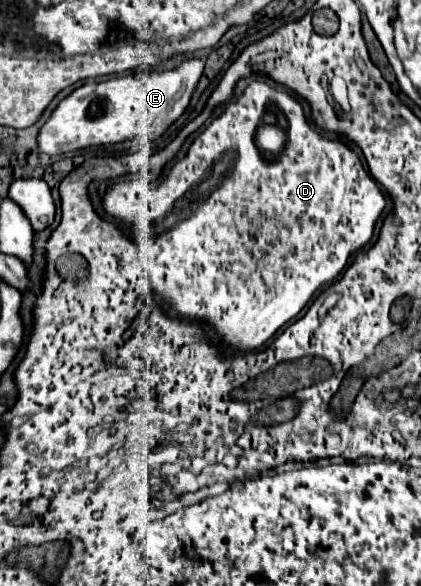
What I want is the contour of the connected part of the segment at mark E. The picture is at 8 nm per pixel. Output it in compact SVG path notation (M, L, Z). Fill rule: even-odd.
M193 57L193 59L181 61L175 69L151 71L151 73L141 71L135 75L129 73L129 75L113 77L113 79L107 79L101 83L85 83L85 85L77 87L63 101L59 101L59 105L55 107L51 117L39 129L39 135L37 135L39 151L43 151L47 155L61 155L67 151L85 149L89 145L119 143L119 141L125 141L131 137L141 137L141 135L145 135L149 139L157 139L177 117L181 117L181 113L189 105L189 97L197 85L199 77L203 75L203 67L205 67L205 61Z

